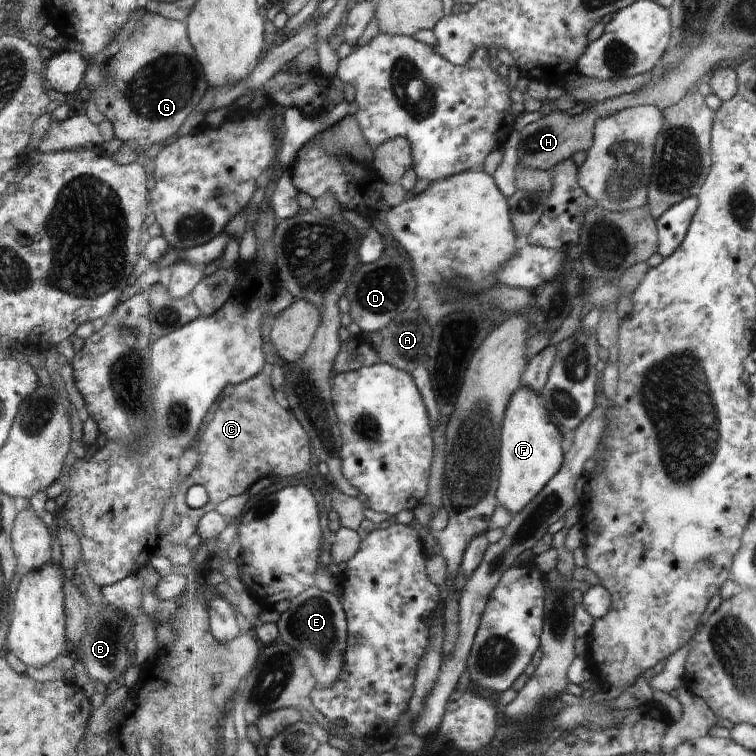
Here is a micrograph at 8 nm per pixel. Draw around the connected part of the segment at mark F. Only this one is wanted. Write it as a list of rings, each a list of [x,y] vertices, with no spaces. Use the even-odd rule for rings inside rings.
[[[522,387],[512,395],[502,428],[500,484],[497,489],[497,499],[506,510],[512,514],[520,512],[562,468],[564,454],[568,452],[568,448],[564,448],[565,432],[546,408],[542,391]]]

